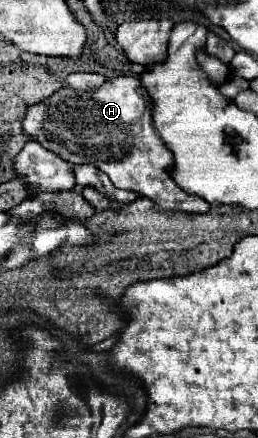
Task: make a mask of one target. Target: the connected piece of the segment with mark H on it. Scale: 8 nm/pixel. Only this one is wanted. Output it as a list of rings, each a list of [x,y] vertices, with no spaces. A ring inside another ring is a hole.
[[[135,76],[107,80],[97,92],[61,88],[47,100],[27,110],[23,128],[43,148],[59,154],[71,164],[95,164],[117,188],[151,198],[163,210],[209,212],[211,204],[185,192],[171,178],[173,154],[165,148],[153,126],[153,100]]]

